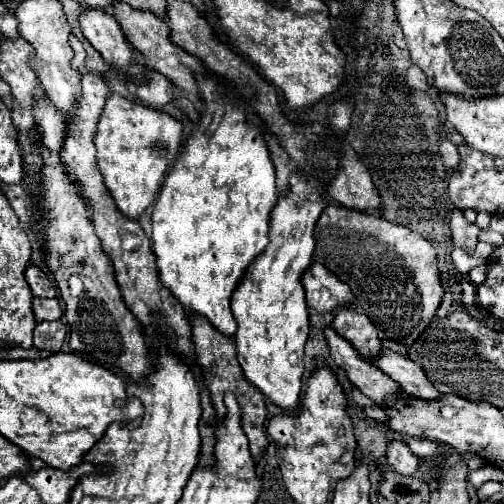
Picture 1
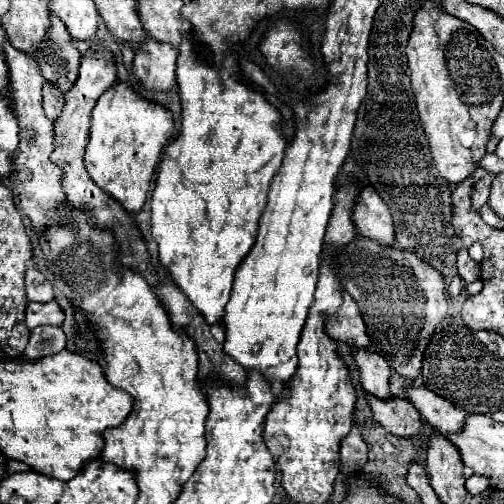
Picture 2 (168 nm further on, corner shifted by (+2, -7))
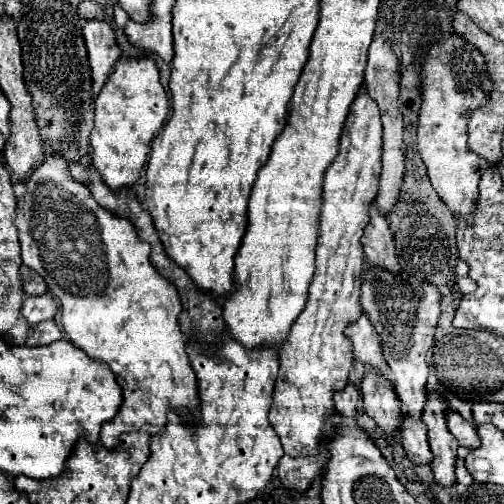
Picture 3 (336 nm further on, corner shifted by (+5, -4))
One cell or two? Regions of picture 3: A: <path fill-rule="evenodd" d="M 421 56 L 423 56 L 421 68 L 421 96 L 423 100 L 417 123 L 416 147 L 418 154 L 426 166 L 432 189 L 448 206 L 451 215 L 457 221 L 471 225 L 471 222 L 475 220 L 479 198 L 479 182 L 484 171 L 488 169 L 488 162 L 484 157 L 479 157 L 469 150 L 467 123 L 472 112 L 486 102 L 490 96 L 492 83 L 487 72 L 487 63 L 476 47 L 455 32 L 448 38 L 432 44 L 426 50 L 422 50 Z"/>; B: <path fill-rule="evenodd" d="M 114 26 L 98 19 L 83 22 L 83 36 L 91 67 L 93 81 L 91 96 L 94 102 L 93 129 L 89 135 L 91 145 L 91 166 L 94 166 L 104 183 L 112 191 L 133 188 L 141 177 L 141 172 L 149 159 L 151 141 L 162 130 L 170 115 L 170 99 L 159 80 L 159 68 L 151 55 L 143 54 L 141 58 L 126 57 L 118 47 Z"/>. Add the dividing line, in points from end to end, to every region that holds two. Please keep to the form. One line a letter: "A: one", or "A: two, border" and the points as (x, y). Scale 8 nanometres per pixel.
A: one
B: two, border (122, 55), (115, 62), (101, 89), (94, 97)

